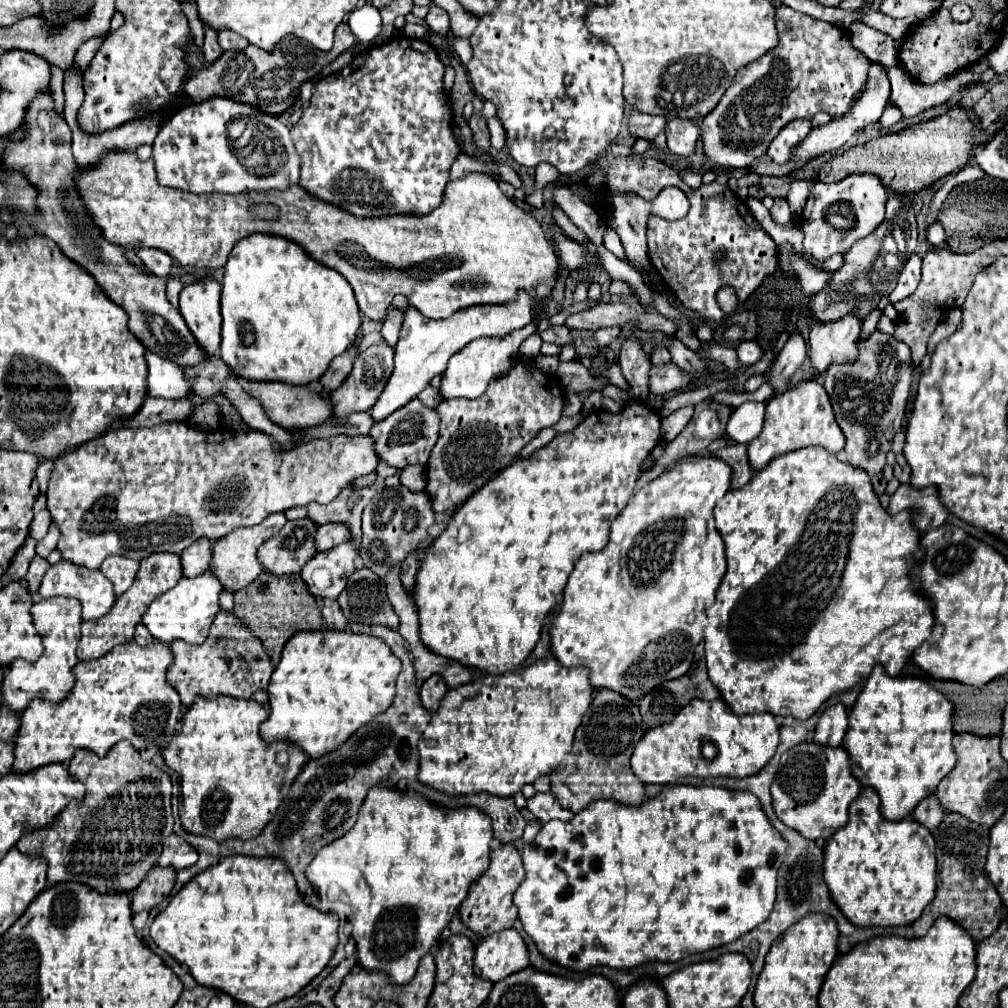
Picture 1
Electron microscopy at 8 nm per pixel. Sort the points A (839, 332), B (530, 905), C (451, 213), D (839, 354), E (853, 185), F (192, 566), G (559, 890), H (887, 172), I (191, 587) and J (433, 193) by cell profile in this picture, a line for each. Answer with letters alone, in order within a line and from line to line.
A D
B G
C
E
F
H
I
J

